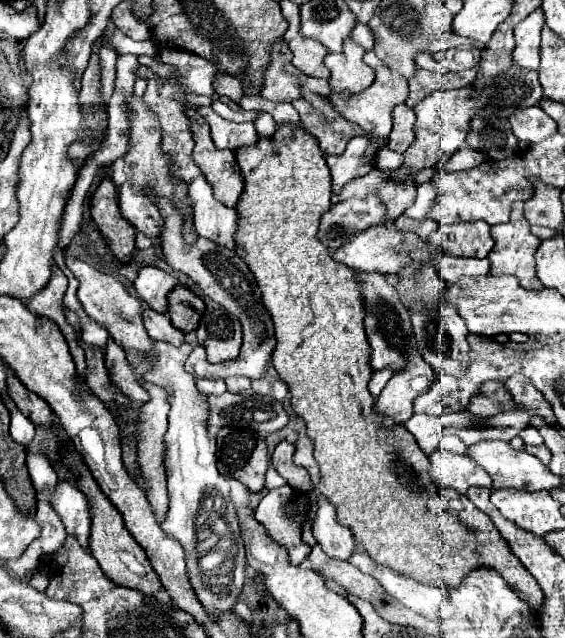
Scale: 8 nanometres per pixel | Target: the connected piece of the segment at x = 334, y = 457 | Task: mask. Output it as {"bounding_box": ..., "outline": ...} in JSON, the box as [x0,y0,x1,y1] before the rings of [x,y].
{"bounding_box":[234,124,542,610],"outline":[[[276,124],[276,132],[272,136],[260,136],[254,146],[238,148],[234,154],[244,178],[244,192],[236,206],[236,254],[252,270],[262,292],[262,302],[272,316],[276,332],[272,366],[288,384],[292,394],[292,410],[304,420],[306,432],[314,440],[314,454],[322,474],[320,492],[336,506],[338,522],[352,530],[356,542],[376,562],[422,584],[454,588],[470,570],[490,566],[506,578],[508,586],[516,590],[522,600],[530,602],[532,610],[538,610],[542,604],[542,590],[538,582],[528,574],[522,562],[518,562],[486,514],[474,508],[462,494],[444,490],[434,482],[434,478],[430,478],[428,460],[428,456],[440,448],[440,436],[446,434],[460,436],[466,446],[486,438],[510,442],[528,426],[528,414],[522,410],[498,414],[488,422],[488,428],[472,428],[468,422],[468,412],[446,416],[414,414],[404,424],[406,428],[376,414],[372,410],[374,398],[368,392],[372,370],[368,366],[370,346],[364,334],[364,302],[360,284],[354,270],[334,262],[330,250],[318,240],[320,218],[332,206],[332,178],[318,140],[306,132],[304,126]]]}

